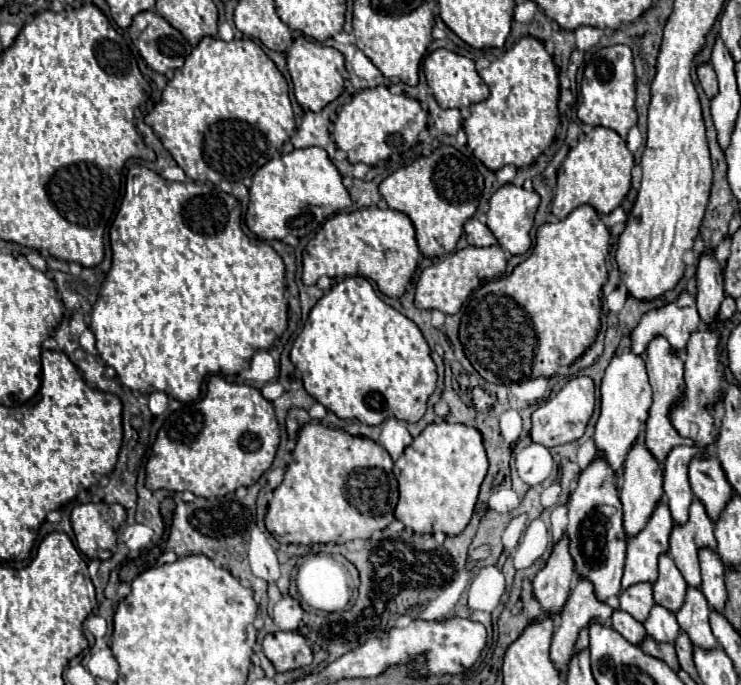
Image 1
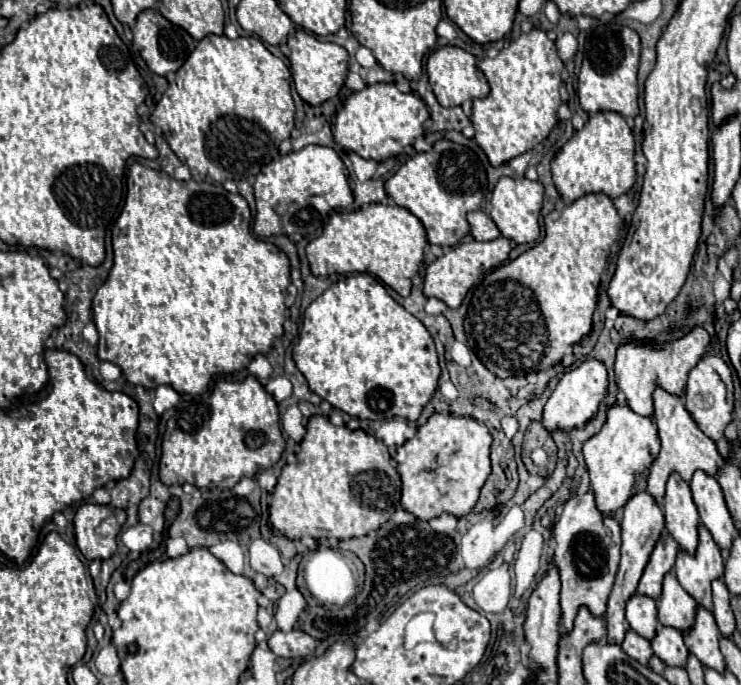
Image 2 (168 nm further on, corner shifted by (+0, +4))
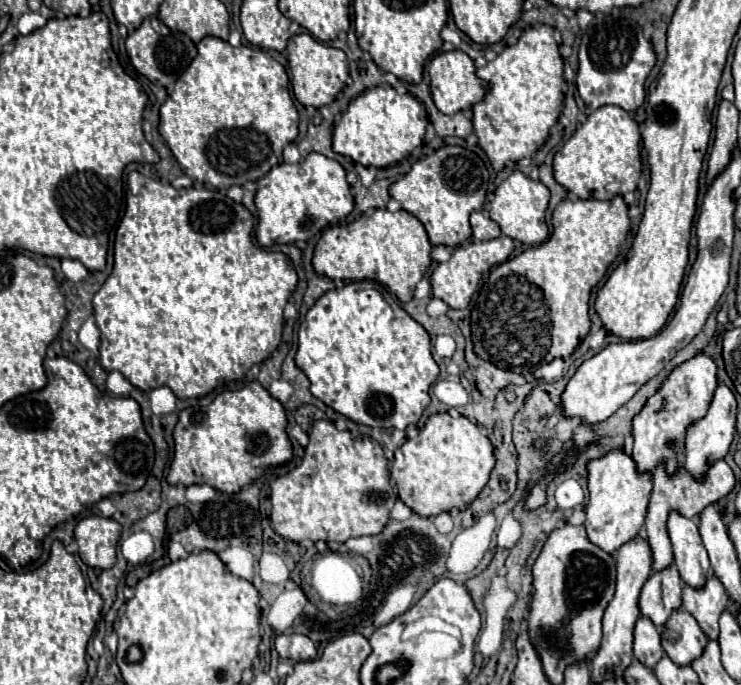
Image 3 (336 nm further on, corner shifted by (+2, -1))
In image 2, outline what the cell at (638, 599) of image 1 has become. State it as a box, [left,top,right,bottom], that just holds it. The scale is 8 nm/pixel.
[626,593,658,639]

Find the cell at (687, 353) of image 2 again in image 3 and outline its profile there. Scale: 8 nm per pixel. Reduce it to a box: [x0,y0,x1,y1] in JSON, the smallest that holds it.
[634,354,716,476]

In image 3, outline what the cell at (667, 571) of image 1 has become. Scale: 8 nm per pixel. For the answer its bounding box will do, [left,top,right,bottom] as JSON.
[660,610,708,666]

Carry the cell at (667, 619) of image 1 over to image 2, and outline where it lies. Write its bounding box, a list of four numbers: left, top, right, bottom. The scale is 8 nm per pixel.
[652,627,686,665]

